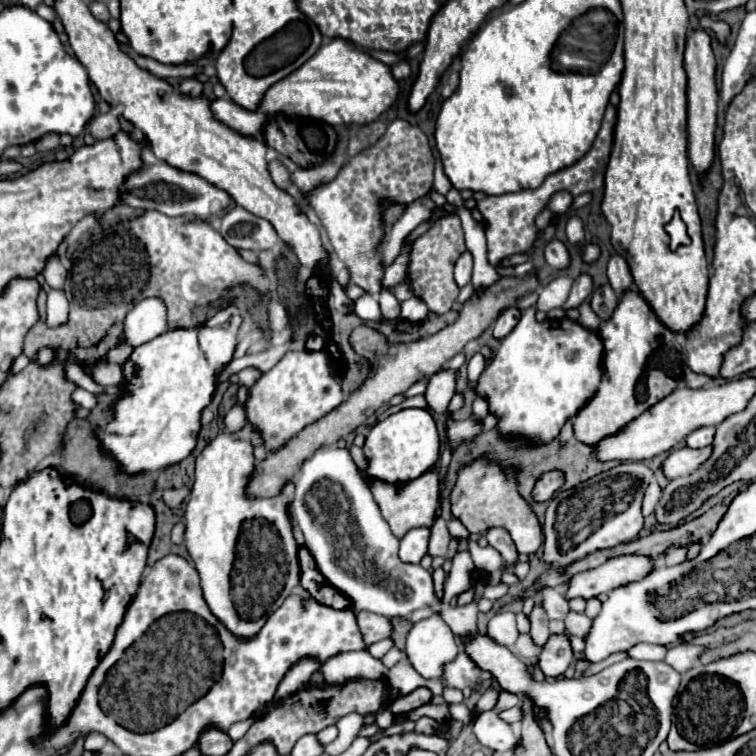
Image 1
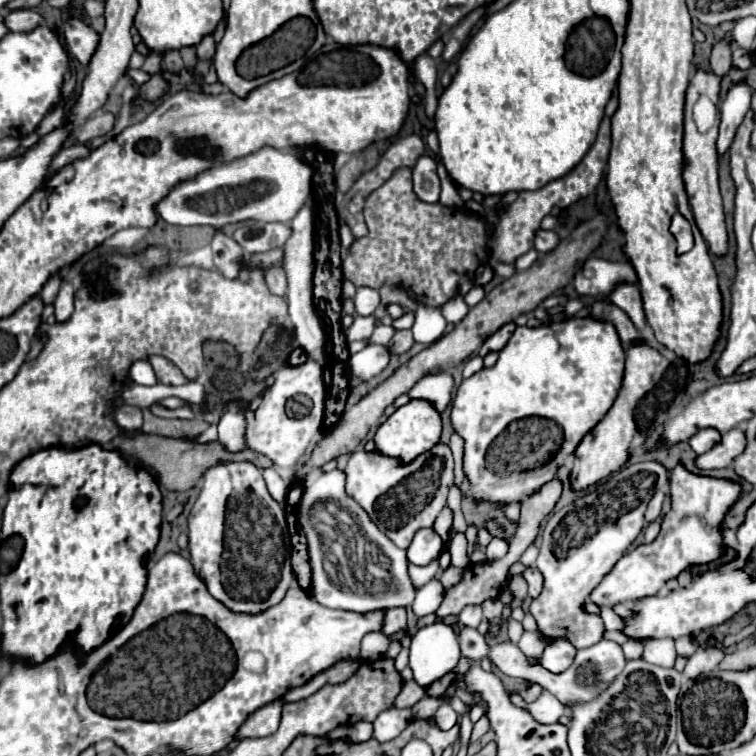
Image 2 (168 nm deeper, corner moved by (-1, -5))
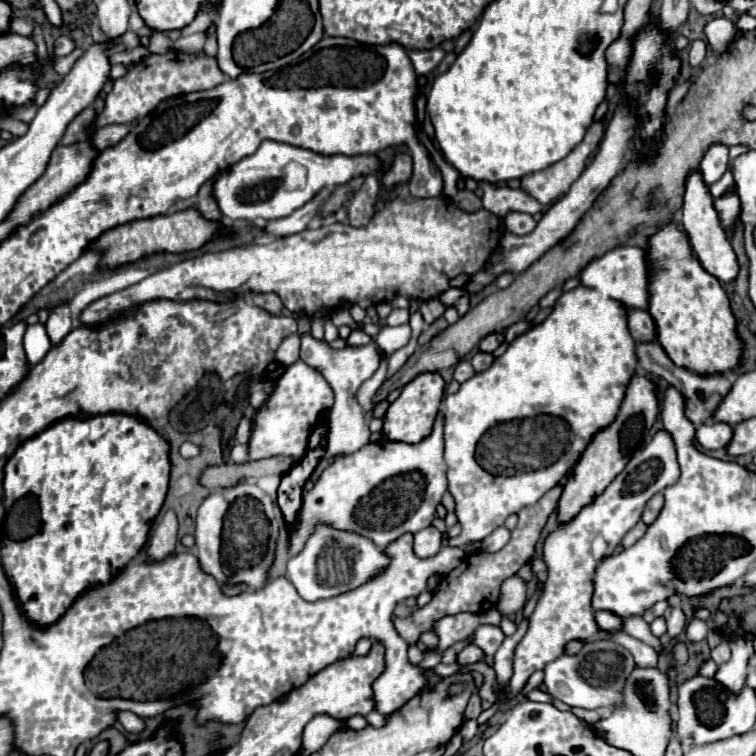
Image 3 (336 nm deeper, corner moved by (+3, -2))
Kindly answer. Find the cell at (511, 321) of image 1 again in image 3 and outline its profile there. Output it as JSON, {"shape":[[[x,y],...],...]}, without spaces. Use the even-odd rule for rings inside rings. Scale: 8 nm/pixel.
{"shape":[[[490,334],[480,342],[480,352],[494,352],[504,342],[504,334]]]}

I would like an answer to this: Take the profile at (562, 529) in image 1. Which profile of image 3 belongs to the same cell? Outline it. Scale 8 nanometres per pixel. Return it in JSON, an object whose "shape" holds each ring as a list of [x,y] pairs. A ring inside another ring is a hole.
{"shape":[[[658,430],[652,436],[650,444],[634,452],[626,468],[612,480],[612,484],[592,504],[588,504],[570,524],[558,524],[558,528],[546,538],[544,562],[548,566],[548,580],[544,584],[544,594],[530,616],[528,632],[520,640],[514,652],[514,674],[508,684],[510,686],[508,702],[522,690],[522,686],[526,684],[532,672],[542,670],[548,662],[562,656],[564,646],[570,640],[584,640],[584,642],[614,640],[634,656],[638,668],[658,666],[658,654],[648,644],[628,636],[626,632],[610,634],[610,632],[602,632],[596,626],[594,608],[590,606],[592,590],[594,590],[592,578],[600,560],[610,556],[618,548],[622,536],[640,520],[646,502],[654,494],[676,484],[678,476],[680,476],[680,468],[676,460],[674,440],[670,432]]]}

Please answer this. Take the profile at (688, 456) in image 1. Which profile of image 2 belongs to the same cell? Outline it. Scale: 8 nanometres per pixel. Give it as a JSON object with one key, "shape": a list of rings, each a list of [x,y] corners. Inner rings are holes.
{"shape":[[[730,429],[728,433],[722,435],[720,443],[716,443],[708,453],[702,453],[694,459],[696,467],[702,471],[708,469],[724,469],[732,463],[732,459],[736,455],[740,455],[744,451],[746,439],[742,435],[742,429]]]}

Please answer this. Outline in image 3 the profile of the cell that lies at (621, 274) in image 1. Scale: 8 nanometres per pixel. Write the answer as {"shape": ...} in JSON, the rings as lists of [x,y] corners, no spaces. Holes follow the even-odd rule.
{"shape":[[[628,310],[628,326],[630,326],[632,338],[640,344],[654,342],[658,338],[654,318],[644,310]]]}

